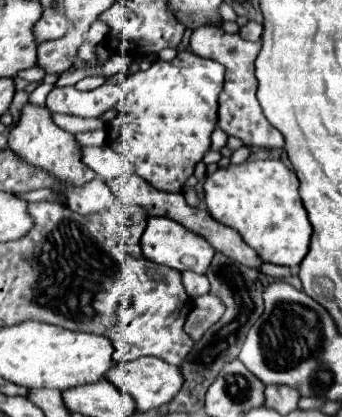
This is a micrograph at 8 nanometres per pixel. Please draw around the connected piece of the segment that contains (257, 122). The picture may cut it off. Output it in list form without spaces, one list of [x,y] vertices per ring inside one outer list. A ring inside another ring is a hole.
[[[200,26],[192,32],[190,48],[194,54],[202,58],[210,58],[220,62],[226,68],[224,90],[220,92],[220,108],[218,108],[218,128],[222,128],[228,136],[240,138],[248,146],[264,146],[264,148],[282,148],[284,136],[266,120],[262,108],[256,100],[258,80],[254,76],[254,60],[260,52],[260,42],[242,40],[238,34],[226,34],[216,26]]]

